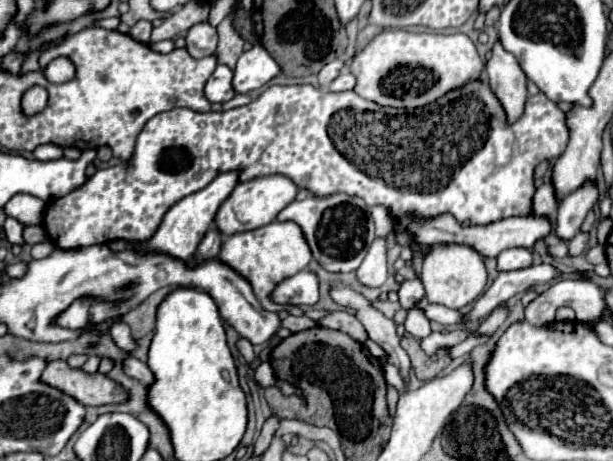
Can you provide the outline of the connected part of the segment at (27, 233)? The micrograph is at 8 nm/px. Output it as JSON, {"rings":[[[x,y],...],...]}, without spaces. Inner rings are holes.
{"rings":[[[37,225],[37,227],[25,227],[25,231],[23,231],[23,239],[25,239],[25,243],[35,245],[35,243],[43,243],[43,241],[47,241],[49,237],[45,235],[45,229],[43,229],[41,225]]]}

